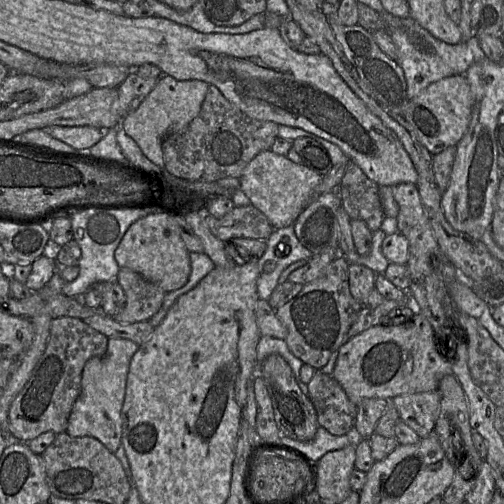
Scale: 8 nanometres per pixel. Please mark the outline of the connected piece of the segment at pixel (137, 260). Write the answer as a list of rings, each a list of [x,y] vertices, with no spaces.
[[[161,212],[135,221],[125,232],[114,252],[120,268],[129,268],[166,293],[184,286],[191,274],[190,252],[182,237],[178,217]]]

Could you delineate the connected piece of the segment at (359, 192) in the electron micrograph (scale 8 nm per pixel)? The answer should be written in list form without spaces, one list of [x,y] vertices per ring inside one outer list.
[[[352,161],[346,166],[339,194],[341,205],[351,220],[365,222],[372,232],[380,229],[385,215],[380,201],[379,186]]]

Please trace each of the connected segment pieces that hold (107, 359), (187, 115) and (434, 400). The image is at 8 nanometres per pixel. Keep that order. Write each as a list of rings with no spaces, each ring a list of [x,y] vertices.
[[[109,337],[103,356],[89,359],[82,371],[81,392],[68,418],[66,433],[70,436],[90,436],[115,453],[122,439],[122,406],[132,357],[139,345],[128,339]]]
[[[162,75],[138,108],[126,115],[120,125],[149,160],[165,168],[162,150],[164,138],[187,129],[191,121],[200,113],[208,87],[209,83],[202,80],[177,80],[170,75]]]
[[[437,390],[399,395],[390,401],[398,410],[400,420],[412,428],[421,439],[434,431],[441,401]]]

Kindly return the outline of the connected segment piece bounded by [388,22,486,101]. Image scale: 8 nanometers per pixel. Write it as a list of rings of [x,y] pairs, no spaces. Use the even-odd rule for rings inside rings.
[[[414,22],[414,29],[423,39],[422,42],[413,42],[400,28],[388,29],[397,47],[395,61],[404,71],[408,101],[420,94],[431,83],[449,76],[465,74],[471,65],[486,58],[477,37],[473,36],[467,41],[452,45],[437,39],[417,22]]]

